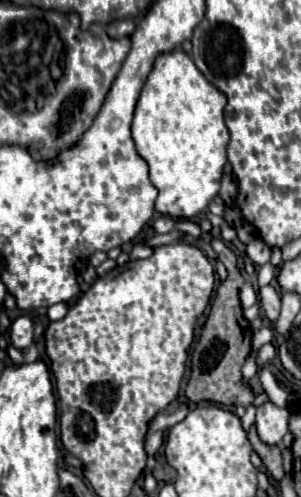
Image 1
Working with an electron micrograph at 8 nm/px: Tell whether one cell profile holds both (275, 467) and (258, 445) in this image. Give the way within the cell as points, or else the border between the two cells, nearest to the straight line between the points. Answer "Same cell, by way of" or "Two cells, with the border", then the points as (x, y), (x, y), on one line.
Same cell, by way of (269, 456)

